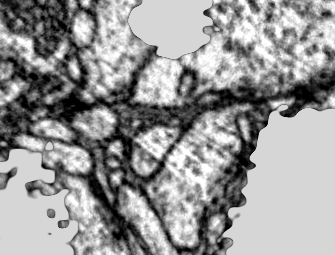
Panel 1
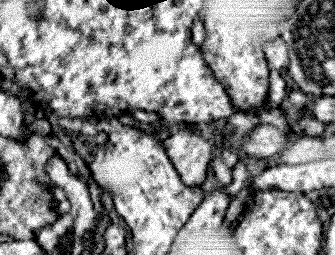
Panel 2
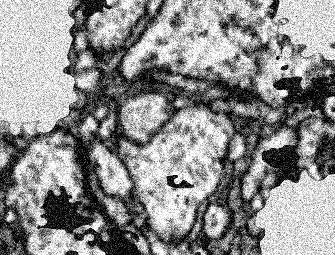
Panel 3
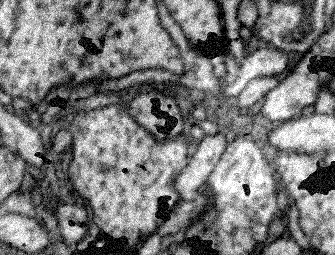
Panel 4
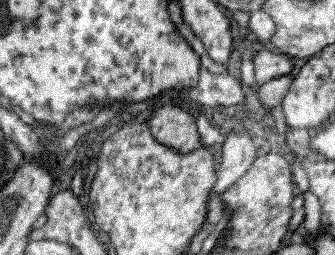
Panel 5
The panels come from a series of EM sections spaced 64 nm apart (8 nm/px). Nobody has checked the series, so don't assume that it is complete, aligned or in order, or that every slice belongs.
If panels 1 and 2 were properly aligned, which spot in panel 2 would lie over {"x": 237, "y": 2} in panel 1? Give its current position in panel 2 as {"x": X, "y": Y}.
{"x": 124, "y": 20}

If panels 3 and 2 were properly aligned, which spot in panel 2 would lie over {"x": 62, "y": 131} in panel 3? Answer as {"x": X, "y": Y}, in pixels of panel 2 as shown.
{"x": 271, "y": 178}

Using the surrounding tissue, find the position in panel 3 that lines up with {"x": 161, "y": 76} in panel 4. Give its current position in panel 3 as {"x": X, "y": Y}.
{"x": 146, "y": 71}

